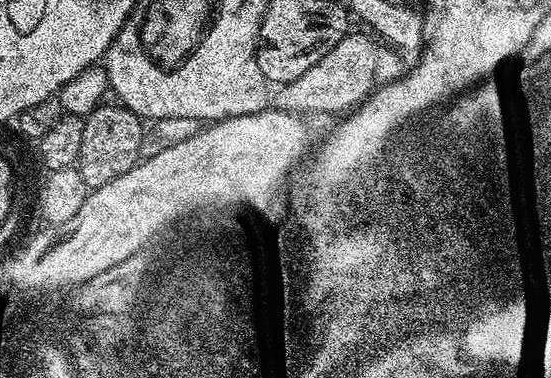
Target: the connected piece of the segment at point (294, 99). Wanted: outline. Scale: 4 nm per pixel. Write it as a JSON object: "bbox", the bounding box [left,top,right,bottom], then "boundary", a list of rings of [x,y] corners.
{"bbox":[268,31,379,115],"boundary":[[[351,31],[295,81],[268,82],[269,107],[289,114],[308,115],[346,112],[365,101],[376,86],[375,75],[379,65],[376,42],[368,34],[365,35]]]}

